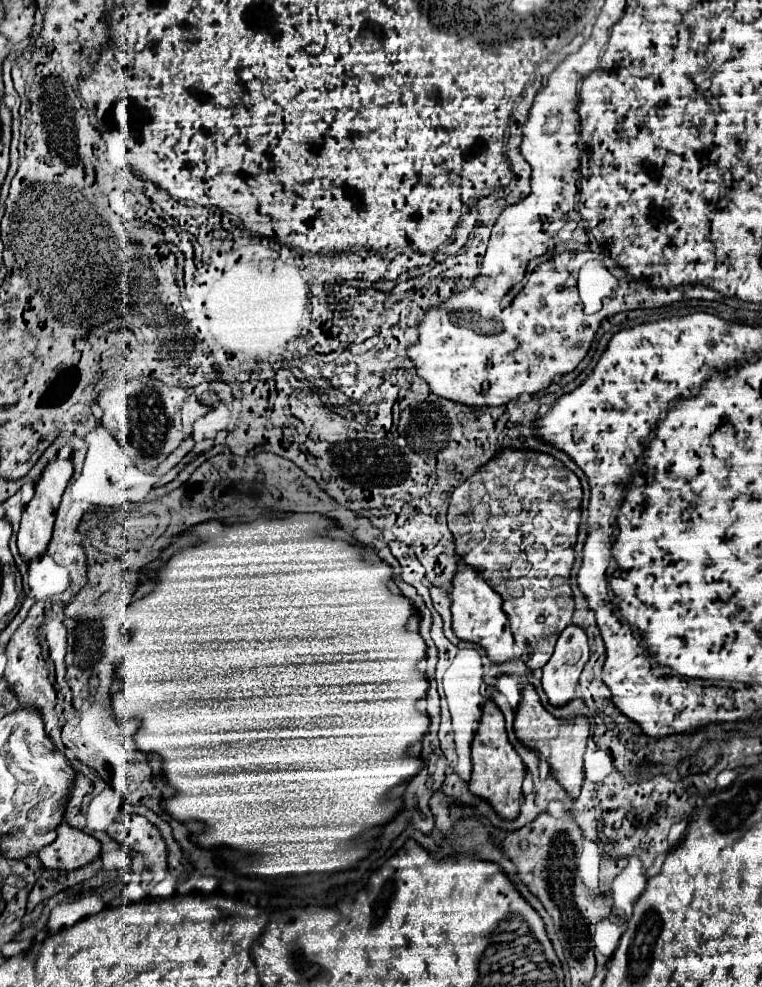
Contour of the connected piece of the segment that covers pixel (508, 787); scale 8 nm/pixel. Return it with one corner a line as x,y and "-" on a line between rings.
487,701
485,707
481,709
481,723
471,745
471,759
473,759
473,773
469,781
471,793
487,799
503,819
515,819
519,815
519,797
525,767
519,753
507,739
503,713
493,701

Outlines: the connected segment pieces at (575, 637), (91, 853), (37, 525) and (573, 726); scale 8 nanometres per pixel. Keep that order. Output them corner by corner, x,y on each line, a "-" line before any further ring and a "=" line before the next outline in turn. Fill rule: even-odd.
569,625
559,635
555,651
543,667
541,685
553,705
565,705
575,697
579,673
589,659
589,639
581,625
=
65,821
57,827
57,839
39,851
39,859
47,869
79,869
85,863
93,861
101,851
101,843
75,829
69,827
=
55,457
53,461
47,463
47,467
43,469
39,481
35,483
35,495
33,499
25,505
23,509
23,517
21,517
21,527
19,527
19,533
17,533
17,547
19,547
19,553
25,561
31,561
33,557
39,557
45,553
47,549
47,543
51,539
51,531
53,531
53,521
55,521
55,511
59,507
59,501
61,501
61,495
65,491
65,485
67,481
71,479
73,475
73,465
71,465
71,459
63,459
63,457
=
525,683
521,687
521,701
515,711
515,733
519,741
523,741
527,747
537,749
547,759
557,781
571,793
571,797
577,797
583,781
583,753
585,753
587,737
591,733
589,717
577,715
571,719
559,719
551,715
543,707
537,689
531,683

